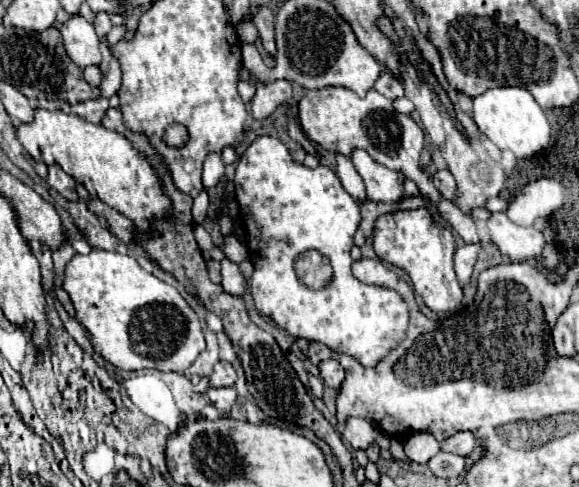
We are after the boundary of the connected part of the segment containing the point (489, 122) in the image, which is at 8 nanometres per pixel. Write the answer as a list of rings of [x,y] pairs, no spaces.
[[[496,88],[486,90],[474,98],[474,122],[478,130],[488,136],[500,150],[512,150],[516,158],[534,158],[550,144],[550,124],[536,104],[532,94],[524,88]]]

